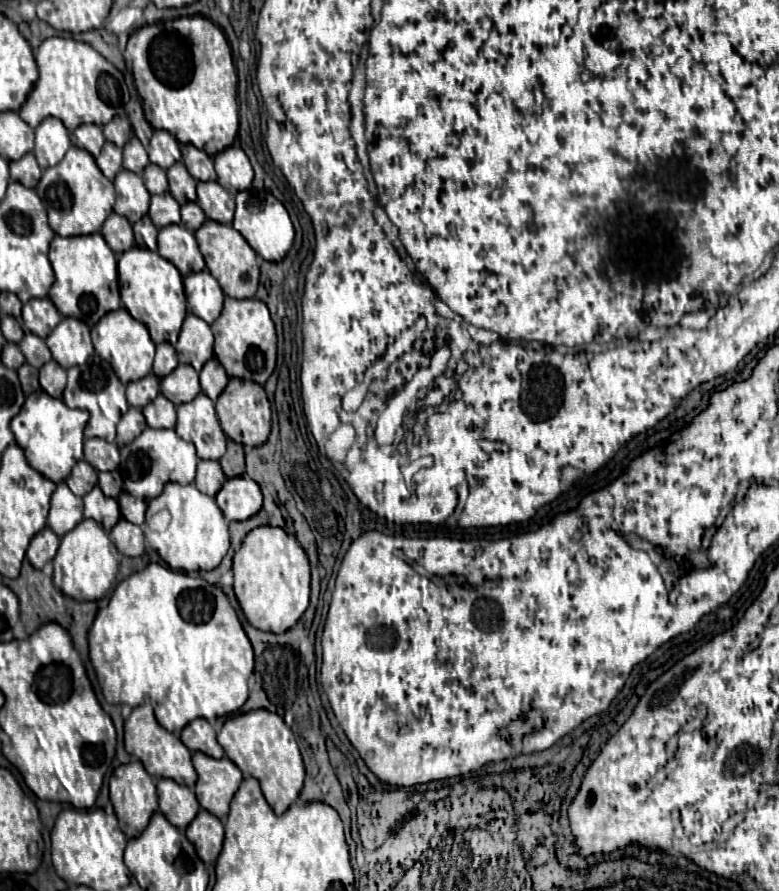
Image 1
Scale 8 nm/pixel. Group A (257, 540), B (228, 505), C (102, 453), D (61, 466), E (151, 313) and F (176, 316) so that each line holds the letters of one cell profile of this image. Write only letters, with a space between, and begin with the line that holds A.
A
B
C
D
E F

